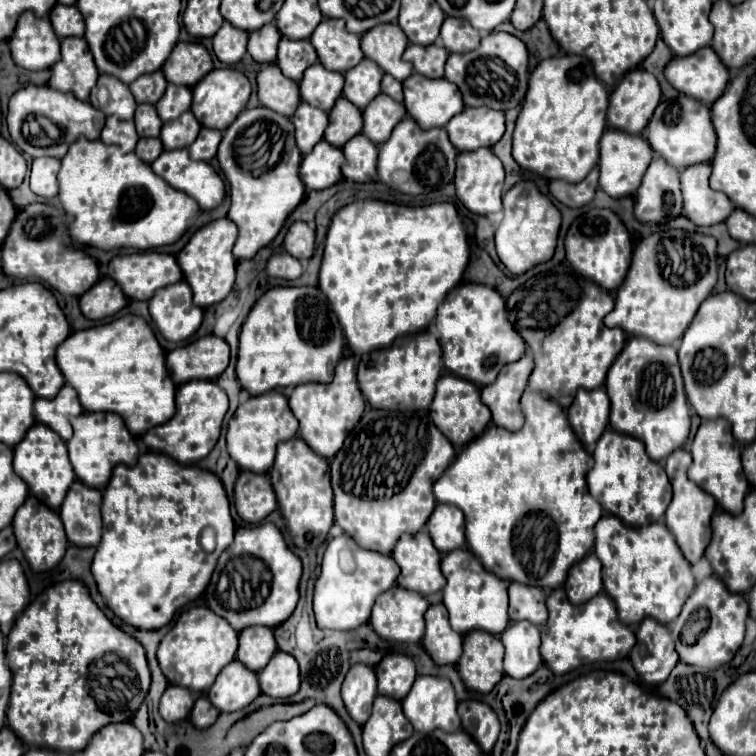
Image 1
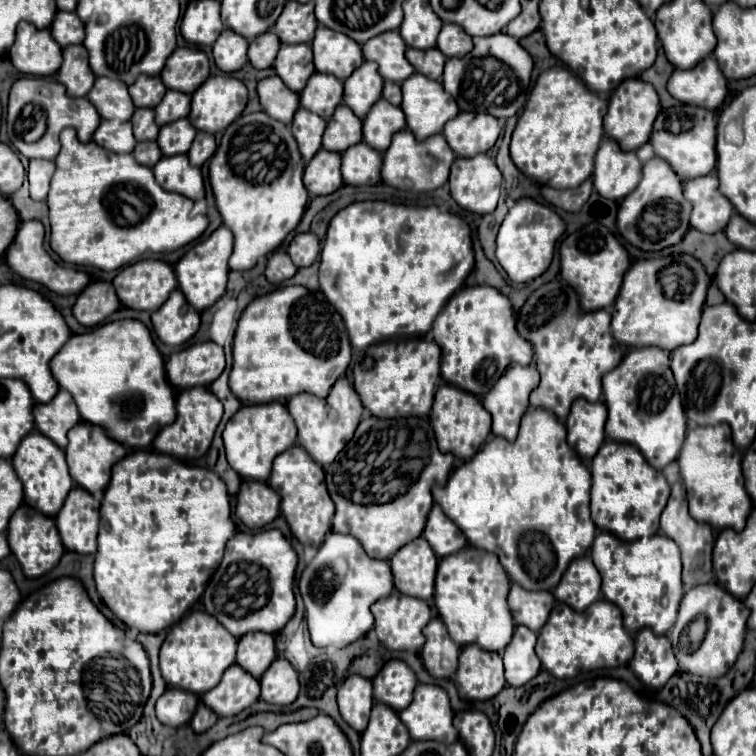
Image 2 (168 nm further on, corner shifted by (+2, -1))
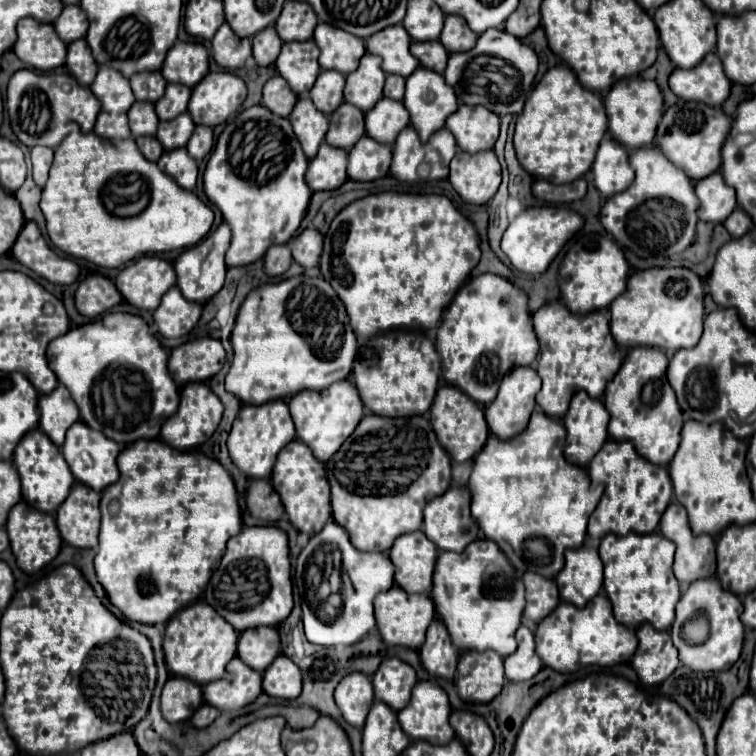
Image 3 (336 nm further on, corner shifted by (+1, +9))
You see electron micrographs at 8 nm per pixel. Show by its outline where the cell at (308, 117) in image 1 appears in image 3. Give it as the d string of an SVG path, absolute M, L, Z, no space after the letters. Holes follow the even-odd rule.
M299 98L289 120L293 124L295 136L299 138L301 146L303 146L303 152L309 158L313 158L319 150L319 144L325 138L325 132L329 126L327 118L323 116L323 112L319 112L315 108L315 104L309 98Z

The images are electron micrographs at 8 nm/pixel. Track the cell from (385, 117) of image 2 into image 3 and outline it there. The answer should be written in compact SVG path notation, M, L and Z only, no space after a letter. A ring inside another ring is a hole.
M381 98L369 112L365 112L367 136L383 144L393 144L397 134L409 124L409 114L403 102Z

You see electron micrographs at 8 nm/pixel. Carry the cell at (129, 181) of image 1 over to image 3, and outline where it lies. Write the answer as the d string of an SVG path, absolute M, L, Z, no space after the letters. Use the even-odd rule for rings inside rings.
M69 124L69 134L67 138L55 148L55 160L53 160L53 166L51 166L51 172L49 172L49 180L43 188L43 196L41 196L41 210L45 214L45 220L47 220L47 234L49 234L49 240L53 242L55 248L59 248L61 252L69 254L69 256L75 256L75 258L83 258L87 262L95 262L97 266L103 266L103 268L119 268L121 264L141 256L141 254L153 254L153 252L167 252L167 250L177 250L177 248L189 248L189 246L195 246L211 228L213 224L213 210L203 202L199 200L199 196L195 196L193 192L189 190L183 190L171 176L163 174L155 162L143 158L143 154L139 154L137 146L135 146L135 140L133 138L127 138L127 140L119 140L119 142L111 142L111 140L103 140L99 138L95 132L87 132L83 134L79 130L79 126L75 124Z

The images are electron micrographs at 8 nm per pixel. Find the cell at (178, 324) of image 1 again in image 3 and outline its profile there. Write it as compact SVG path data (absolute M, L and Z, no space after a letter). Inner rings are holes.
M173 286L165 292L161 298L159 308L153 312L153 320L159 328L159 334L165 338L179 338L199 322L201 316L201 304L187 302L183 294L179 294L179 288Z

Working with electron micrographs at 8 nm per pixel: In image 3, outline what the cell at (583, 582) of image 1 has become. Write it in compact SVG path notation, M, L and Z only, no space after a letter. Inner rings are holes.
M595 548L565 551L565 565L555 578L561 598L575 606L585 606L603 586L603 562Z

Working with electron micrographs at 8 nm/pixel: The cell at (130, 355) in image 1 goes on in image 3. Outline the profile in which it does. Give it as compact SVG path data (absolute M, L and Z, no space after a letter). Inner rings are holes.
M113 312L75 326L49 344L47 360L59 382L71 390L81 420L119 444L157 438L159 426L179 408L179 389L167 370L167 352L141 316Z

